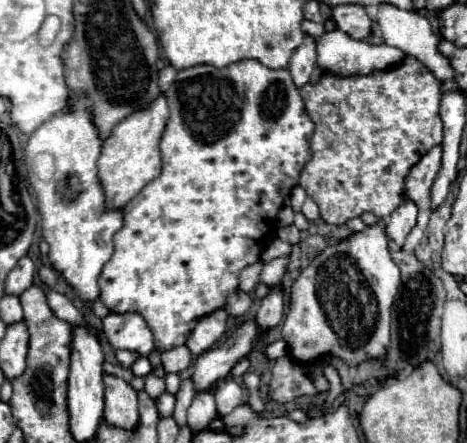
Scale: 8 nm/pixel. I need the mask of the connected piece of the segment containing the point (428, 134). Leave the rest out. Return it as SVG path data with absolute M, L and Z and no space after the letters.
M406 57L400 65L386 71L374 71L362 77L338 77L324 73L316 85L300 89L306 113L314 123L310 137L312 157L300 173L300 187L306 189L320 209L320 217L330 225L344 225L348 219L360 217L370 211L378 219L388 217L402 205L402 183L410 169L434 145L442 143L440 119L440 83L438 79L414 57Z

